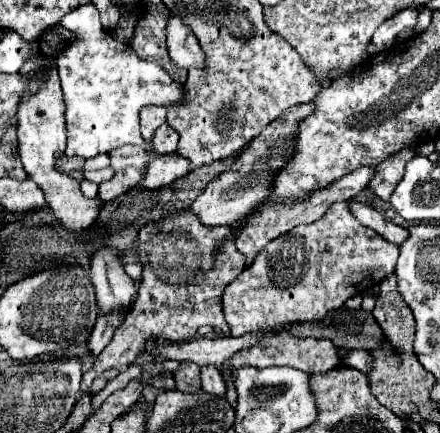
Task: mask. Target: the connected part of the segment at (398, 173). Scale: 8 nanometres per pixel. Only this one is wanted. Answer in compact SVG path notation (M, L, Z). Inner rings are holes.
M402 149L400 153L388 157L386 161L382 161L376 167L376 177L370 181L370 191L376 193L380 199L388 201L390 195L394 193L396 183L402 179L404 173L404 165L408 163L408 159L412 159L416 153L414 149Z

